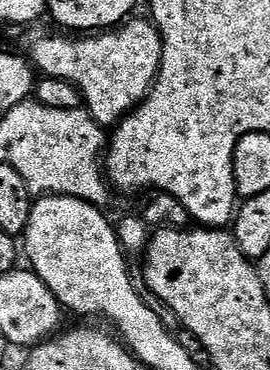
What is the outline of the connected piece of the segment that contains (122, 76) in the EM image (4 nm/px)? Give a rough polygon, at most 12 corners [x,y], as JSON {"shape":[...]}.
{"shape":[[148,18],[92,37],[45,35],[36,70],[116,127],[149,96],[161,32]]}

